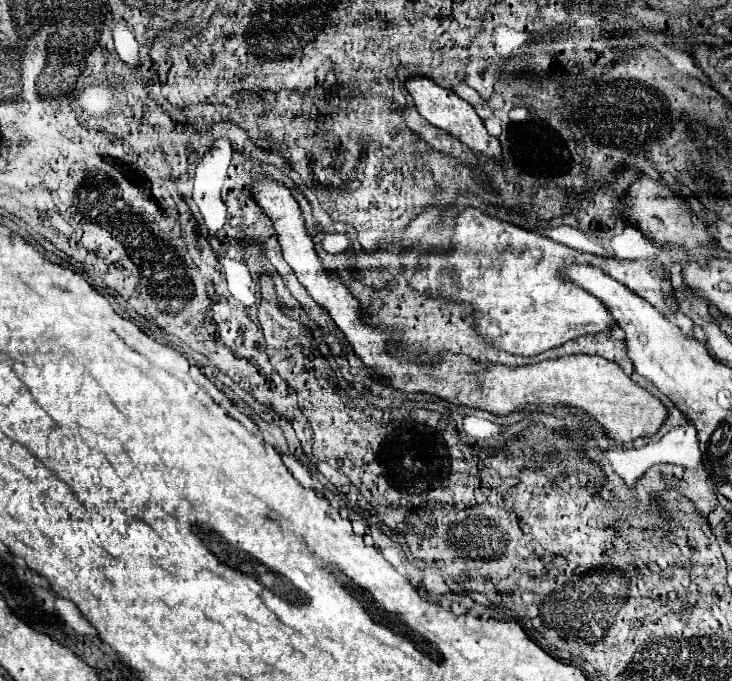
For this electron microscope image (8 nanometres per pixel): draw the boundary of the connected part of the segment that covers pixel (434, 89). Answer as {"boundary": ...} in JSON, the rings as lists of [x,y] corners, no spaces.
{"boundary":[[[410,76],[404,84],[404,88],[408,90],[408,94],[412,96],[414,104],[416,104],[416,110],[436,128],[448,132],[450,136],[458,138],[462,144],[466,144],[468,148],[476,150],[476,152],[482,152],[486,156],[492,156],[492,158],[500,158],[500,142],[498,138],[490,136],[484,128],[484,122],[480,120],[480,116],[476,114],[476,110],[464,102],[462,98],[458,98],[452,90],[448,88],[442,88],[438,86],[432,78],[426,78],[426,76]]]}

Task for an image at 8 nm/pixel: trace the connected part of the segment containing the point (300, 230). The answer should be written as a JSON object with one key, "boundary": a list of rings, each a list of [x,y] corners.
{"boundary":[[[262,176],[254,184],[254,202],[264,210],[264,214],[272,220],[278,244],[282,248],[284,260],[290,264],[294,274],[306,292],[330,314],[334,324],[340,328],[344,338],[350,342],[354,354],[362,360],[366,368],[370,368],[382,382],[402,392],[424,392],[434,394],[452,404],[462,404],[468,408],[478,408],[492,412],[496,416],[508,416],[512,412],[520,412],[530,404],[536,406],[574,406],[588,414],[592,420],[600,424],[604,434],[618,444],[632,442],[636,438],[654,436],[664,424],[668,412],[666,406],[634,384],[616,362],[608,362],[604,358],[572,354],[556,360],[544,360],[528,366],[504,366],[504,364],[482,364],[472,360],[466,354],[454,352],[438,352],[434,362],[422,362],[420,356],[408,360],[402,344],[402,330],[392,330],[388,326],[372,326],[364,322],[364,312],[360,300],[356,300],[342,280],[338,272],[330,272],[322,266],[312,242],[312,234],[304,224],[302,210],[292,196],[292,192],[272,178]]]}

